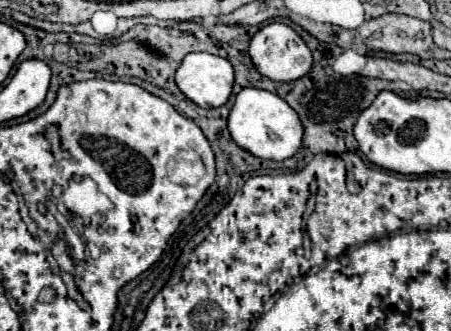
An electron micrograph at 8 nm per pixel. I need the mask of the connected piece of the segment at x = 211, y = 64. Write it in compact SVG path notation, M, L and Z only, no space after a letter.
M209 52L187 54L177 68L175 82L179 90L201 108L217 108L227 104L233 92L233 66Z

